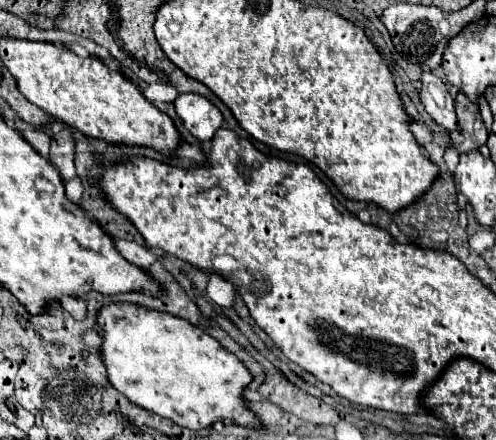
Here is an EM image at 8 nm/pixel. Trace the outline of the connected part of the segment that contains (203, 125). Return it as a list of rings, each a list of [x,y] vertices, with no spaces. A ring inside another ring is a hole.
[[[179,94],[175,100],[175,110],[185,128],[201,142],[209,142],[215,136],[215,130],[223,124],[219,108],[199,94]]]

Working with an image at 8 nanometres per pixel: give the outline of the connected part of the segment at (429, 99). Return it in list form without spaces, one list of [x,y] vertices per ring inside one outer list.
[[[431,71],[423,72],[421,82],[421,100],[427,114],[447,132],[457,132],[455,102],[453,96],[448,94],[446,84]]]

